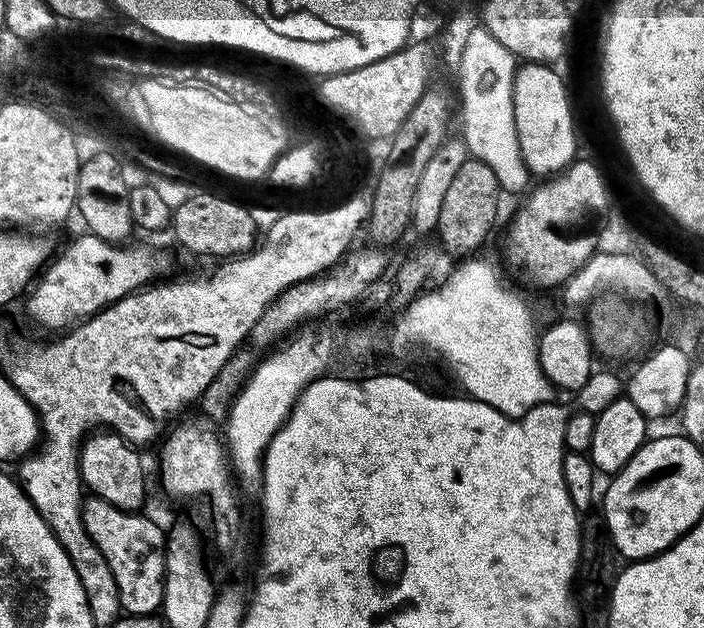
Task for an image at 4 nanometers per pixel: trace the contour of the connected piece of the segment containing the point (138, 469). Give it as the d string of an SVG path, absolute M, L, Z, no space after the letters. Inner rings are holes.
M111 430L89 435L80 450L80 477L85 487L123 512L141 511L146 500L146 476L139 452L124 437Z

